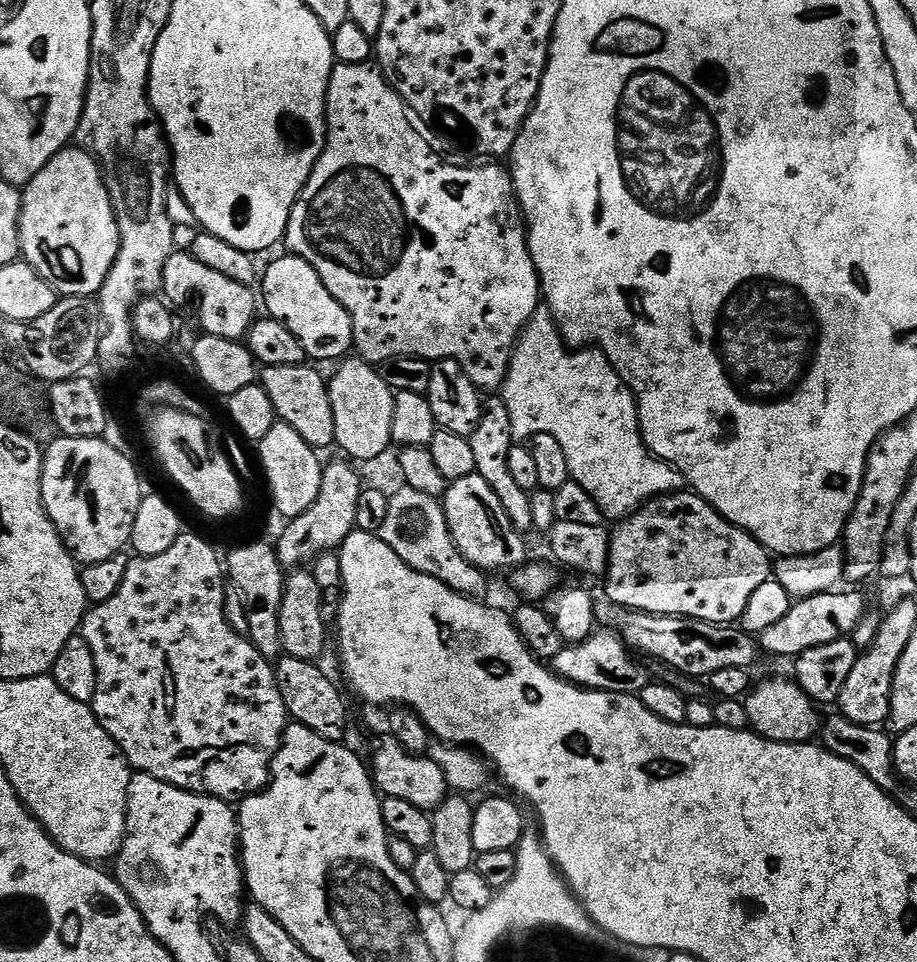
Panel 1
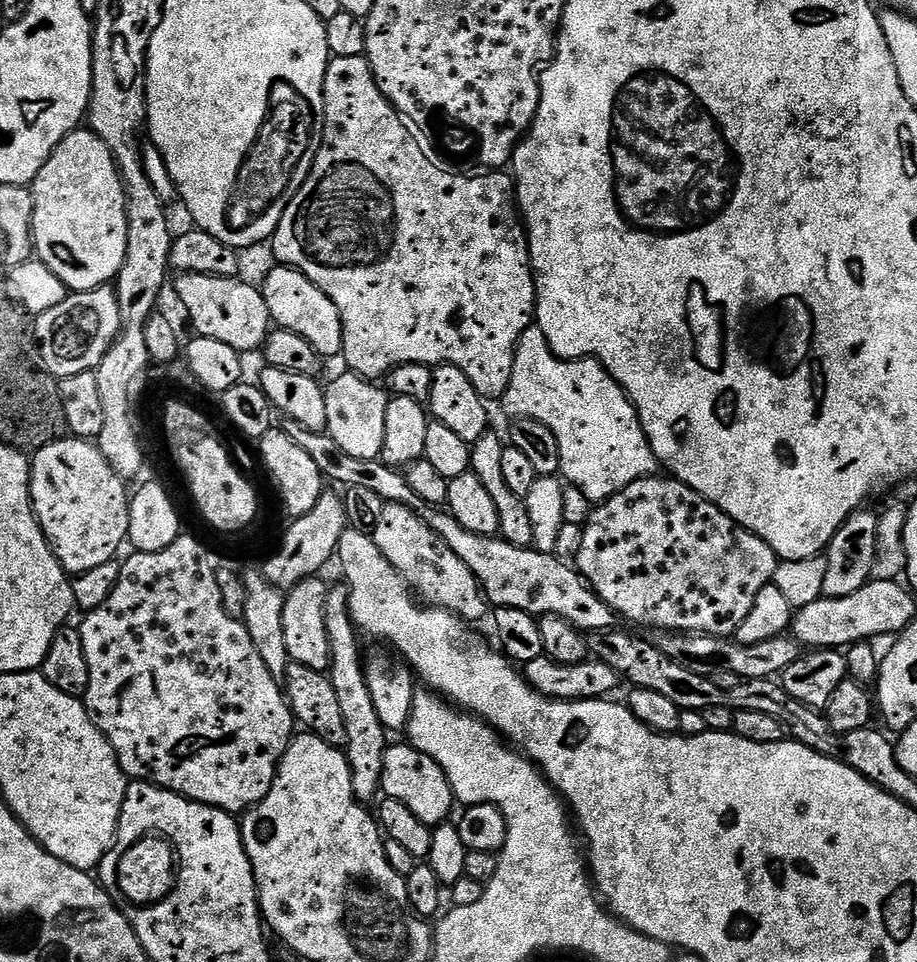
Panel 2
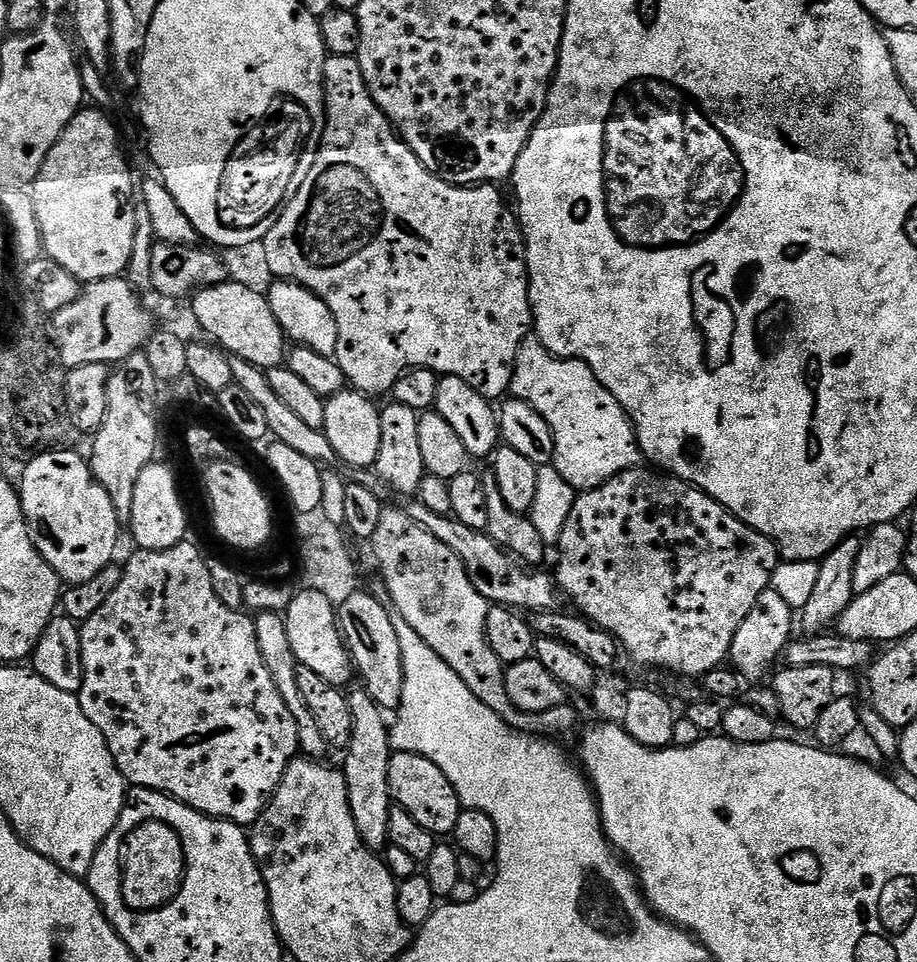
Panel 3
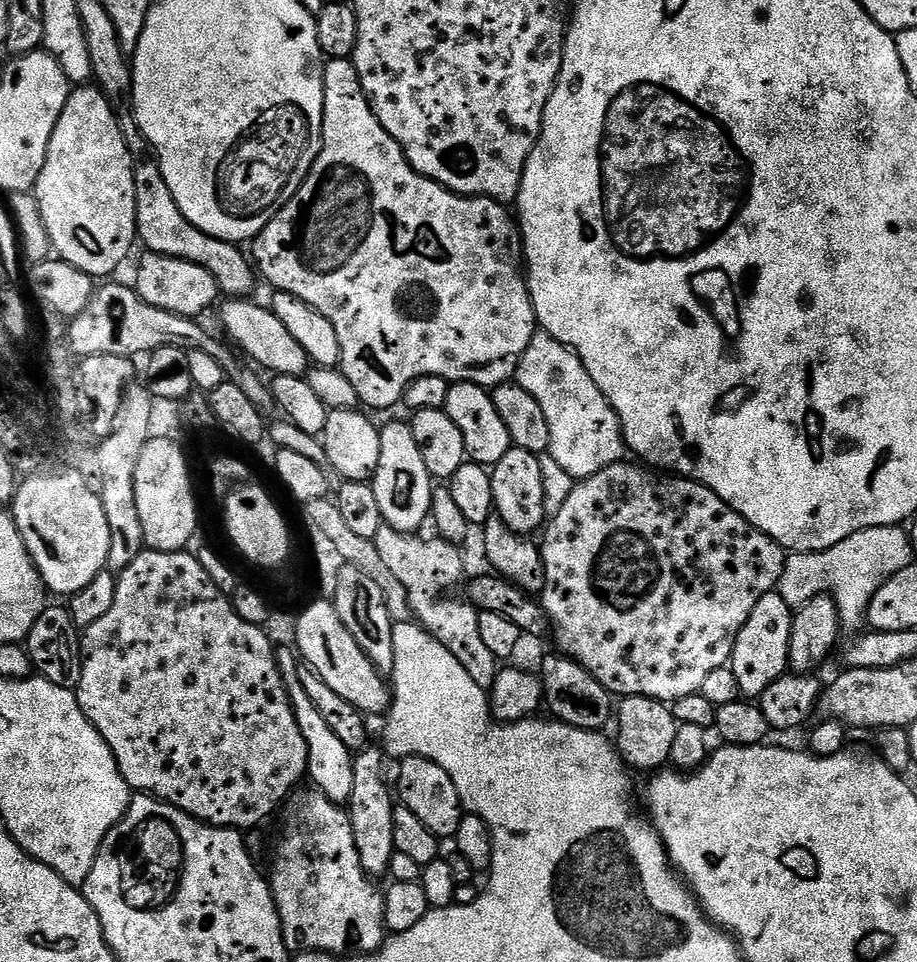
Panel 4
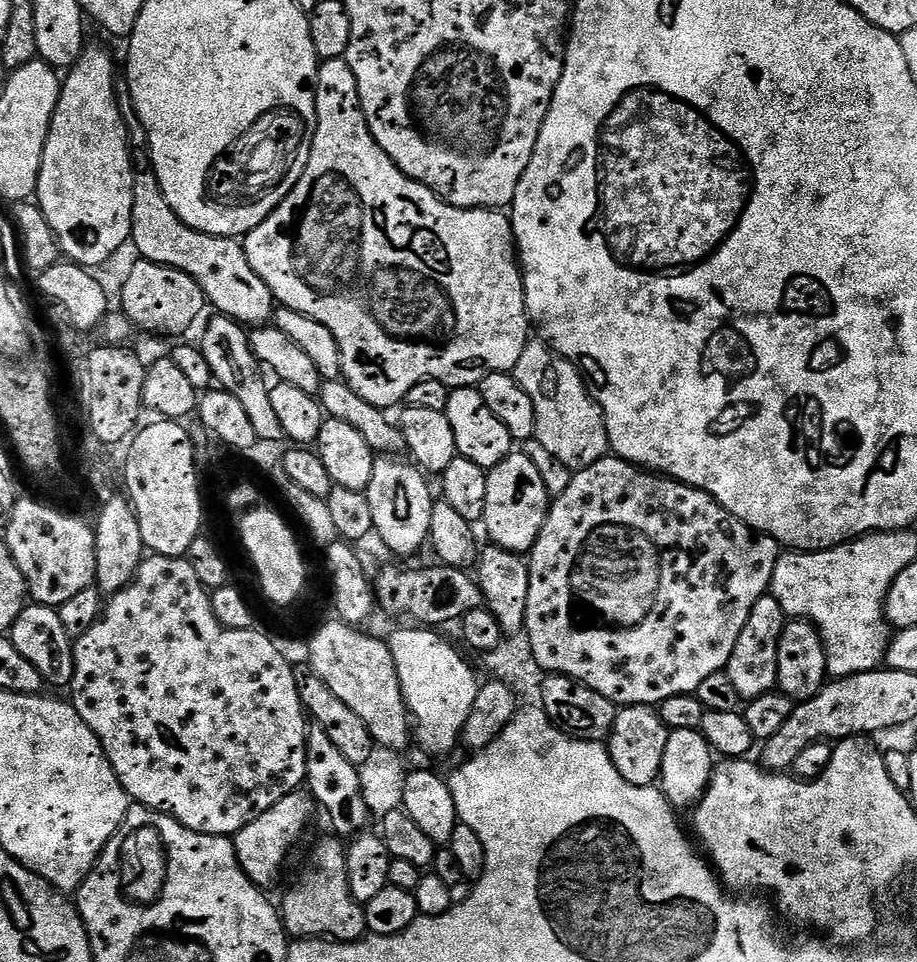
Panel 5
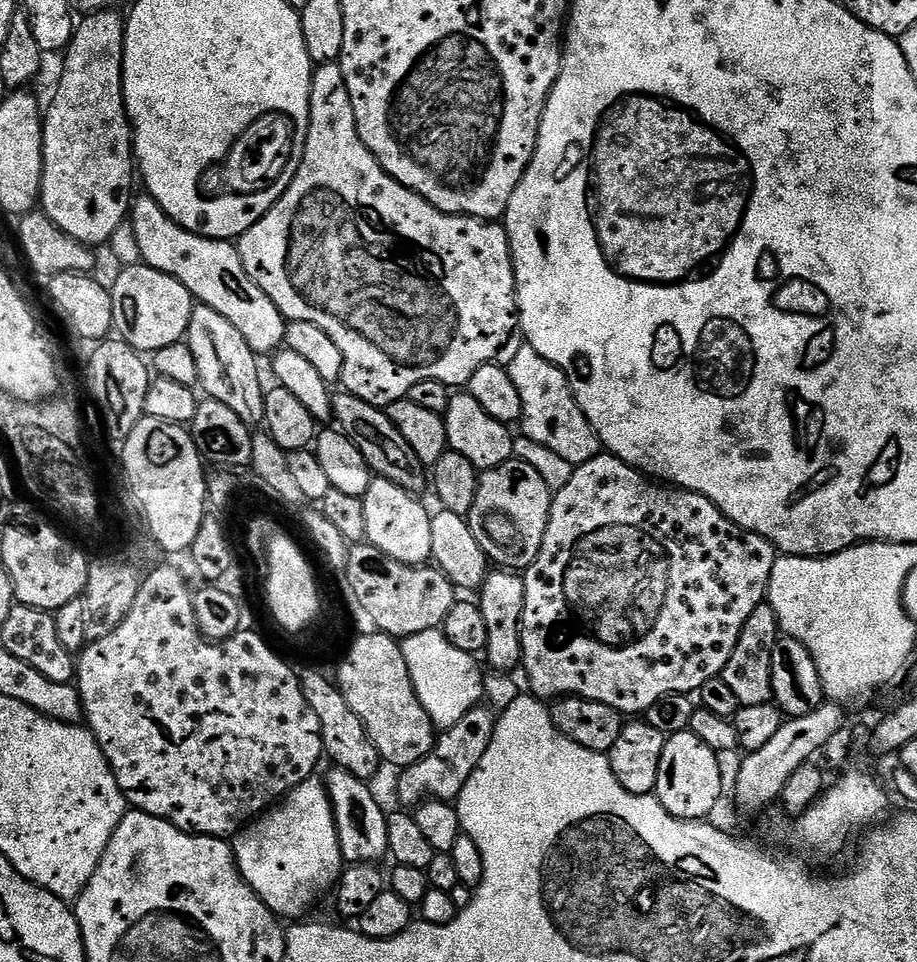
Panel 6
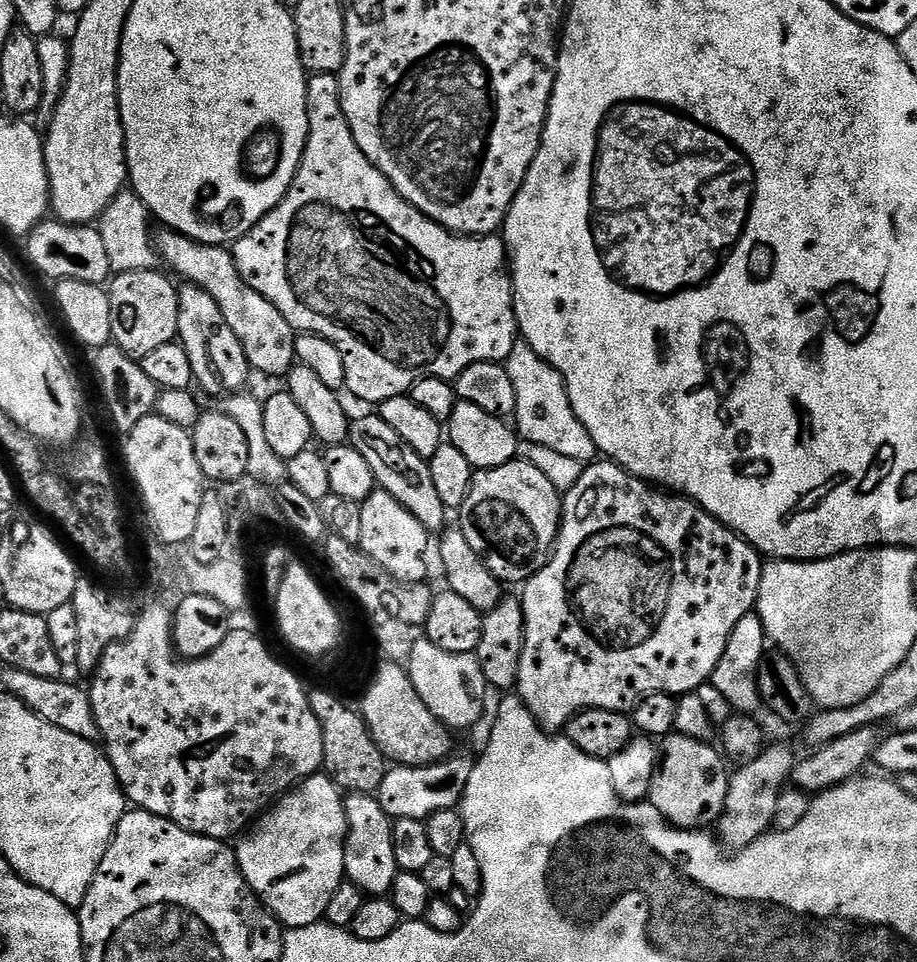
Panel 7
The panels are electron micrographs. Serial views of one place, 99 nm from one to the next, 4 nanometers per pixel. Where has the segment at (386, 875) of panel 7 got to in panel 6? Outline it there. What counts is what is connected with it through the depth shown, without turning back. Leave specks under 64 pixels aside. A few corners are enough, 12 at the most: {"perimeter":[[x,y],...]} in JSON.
{"perimeter":[[329,767],[328,797],[348,864],[388,856],[386,808],[365,781]]}

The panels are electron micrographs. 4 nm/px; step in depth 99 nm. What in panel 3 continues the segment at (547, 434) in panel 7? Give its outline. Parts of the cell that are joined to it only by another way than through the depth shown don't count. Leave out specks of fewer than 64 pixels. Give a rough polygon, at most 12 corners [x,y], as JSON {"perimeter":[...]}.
{"perimeter":[[535,334],[511,395],[546,418],[574,489],[641,463],[632,420],[586,362]]}

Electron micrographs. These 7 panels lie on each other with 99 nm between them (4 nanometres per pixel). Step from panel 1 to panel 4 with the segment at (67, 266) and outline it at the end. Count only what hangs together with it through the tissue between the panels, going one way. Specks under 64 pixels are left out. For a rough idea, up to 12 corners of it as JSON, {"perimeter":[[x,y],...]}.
{"perimeter":[[98,86],[58,114],[34,195],[55,255],[137,243],[134,157]]}

